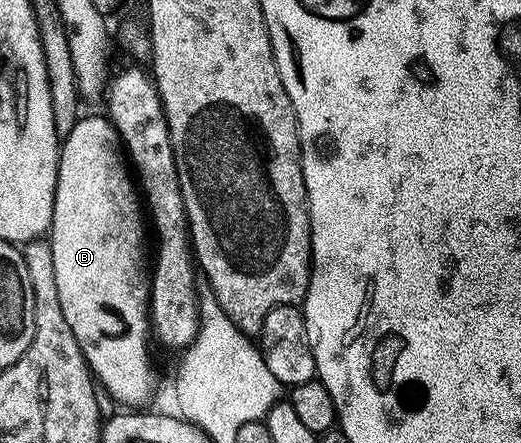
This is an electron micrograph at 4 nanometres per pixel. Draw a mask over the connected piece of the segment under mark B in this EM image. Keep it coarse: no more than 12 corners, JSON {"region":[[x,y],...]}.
{"region":[[117,128],[61,140],[56,293],[101,390],[154,395],[148,223]]}

